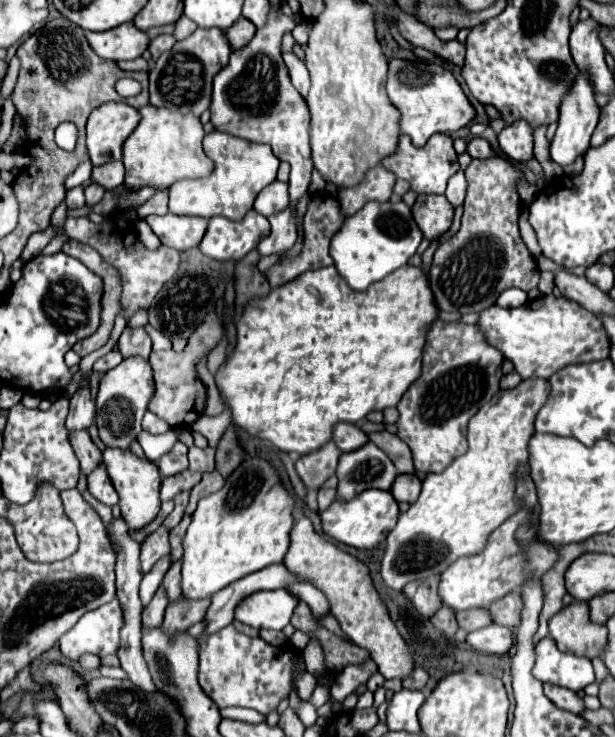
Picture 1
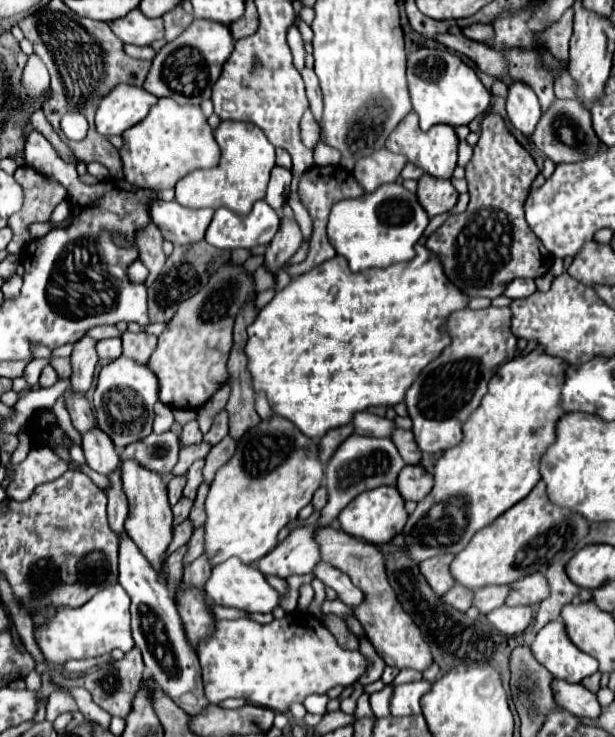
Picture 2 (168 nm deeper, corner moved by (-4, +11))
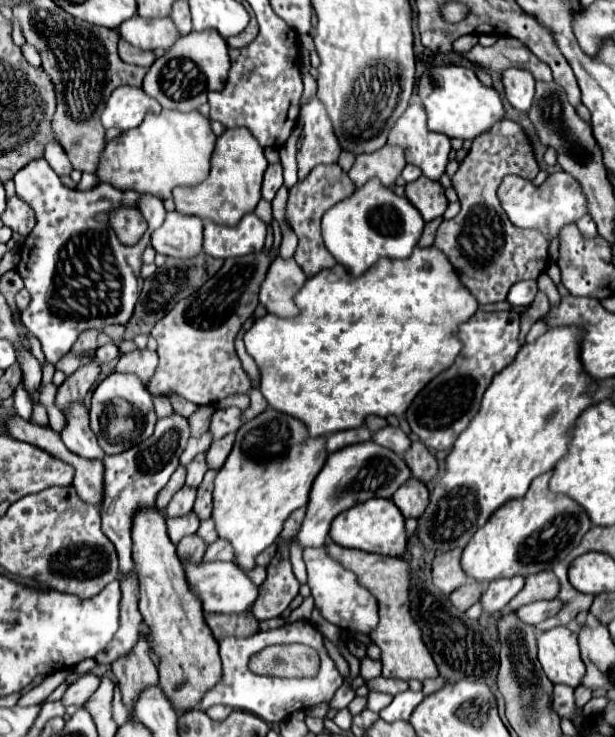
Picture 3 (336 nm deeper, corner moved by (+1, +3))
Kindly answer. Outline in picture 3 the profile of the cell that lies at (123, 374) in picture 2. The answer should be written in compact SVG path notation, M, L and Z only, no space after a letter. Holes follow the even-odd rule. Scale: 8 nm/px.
M112 373L108 375L92 395L92 407L90 407L90 427L96 433L98 445L104 449L106 455L116 455L132 445L138 445L140 441L148 439L156 425L156 413L152 395L144 387L144 383L130 373Z

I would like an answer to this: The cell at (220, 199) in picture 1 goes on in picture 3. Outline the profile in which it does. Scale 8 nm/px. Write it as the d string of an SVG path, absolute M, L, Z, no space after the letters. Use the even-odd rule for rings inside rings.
M226 129L216 141L208 179L200 185L176 187L172 191L176 211L180 211L182 215L196 215L200 219L210 219L224 225L236 225L240 217L256 209L260 201L260 185L266 167L268 161L264 157L264 149L258 145L258 141L252 137L248 129Z

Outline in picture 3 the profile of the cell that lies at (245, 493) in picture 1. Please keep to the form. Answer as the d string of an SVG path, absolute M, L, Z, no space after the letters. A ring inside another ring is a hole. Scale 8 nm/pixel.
M270 407L238 429L232 453L214 479L212 521L218 537L234 547L242 571L252 571L256 557L278 539L290 513L308 505L310 485L328 455L324 441L308 437L300 421Z

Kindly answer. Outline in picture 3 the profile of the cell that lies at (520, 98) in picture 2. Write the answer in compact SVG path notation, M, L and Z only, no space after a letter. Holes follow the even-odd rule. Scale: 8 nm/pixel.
M506 69L502 73L504 93L510 105L518 113L528 113L534 99L534 81L530 73L524 73L524 69Z

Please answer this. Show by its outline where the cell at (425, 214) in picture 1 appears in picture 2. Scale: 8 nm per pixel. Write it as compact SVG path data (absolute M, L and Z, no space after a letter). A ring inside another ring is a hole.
M427 173L419 179L417 199L425 207L429 217L451 211L457 203L457 197L459 197L459 193L455 191L455 187L451 185L449 179L429 177Z

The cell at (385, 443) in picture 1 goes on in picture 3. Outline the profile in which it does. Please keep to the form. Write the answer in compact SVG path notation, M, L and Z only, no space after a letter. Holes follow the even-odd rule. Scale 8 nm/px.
M420 441L410 445L410 449L404 453L404 461L410 467L412 475L424 483L430 481L438 471L438 463L434 455L430 455L430 451Z

